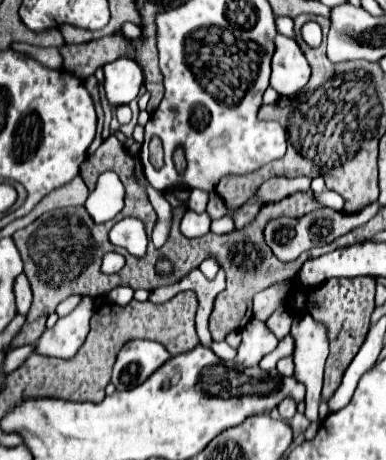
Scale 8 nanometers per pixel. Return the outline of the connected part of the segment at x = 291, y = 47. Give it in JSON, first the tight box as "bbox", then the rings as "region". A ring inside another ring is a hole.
{"bbox":[270,37,310,97],"region":[[[276,37],[276,53],[272,59],[270,87],[274,87],[282,97],[292,97],[302,91],[310,79],[310,65],[298,43],[290,37]]]}

